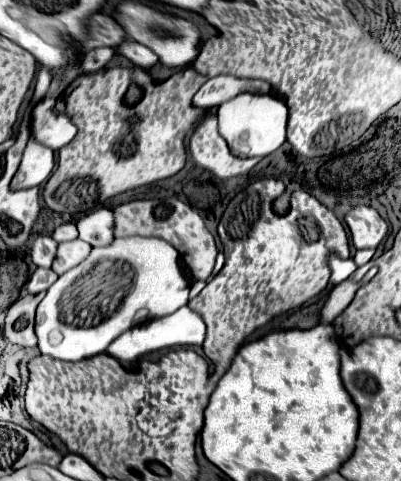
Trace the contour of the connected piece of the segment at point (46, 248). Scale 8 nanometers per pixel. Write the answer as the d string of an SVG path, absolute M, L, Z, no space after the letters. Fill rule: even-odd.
M41 235L35 239L33 247L31 247L31 259L37 267L51 267L53 259L55 259L55 251L57 251L57 241L49 235Z

